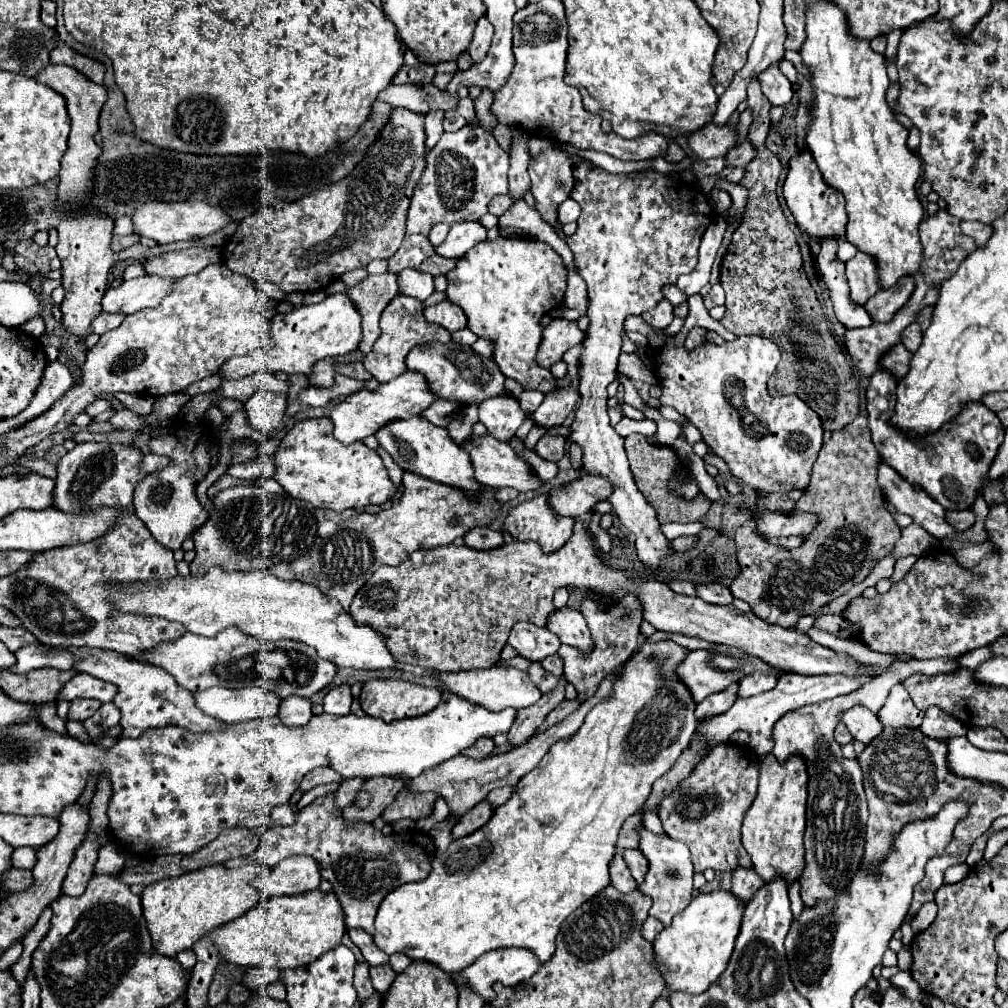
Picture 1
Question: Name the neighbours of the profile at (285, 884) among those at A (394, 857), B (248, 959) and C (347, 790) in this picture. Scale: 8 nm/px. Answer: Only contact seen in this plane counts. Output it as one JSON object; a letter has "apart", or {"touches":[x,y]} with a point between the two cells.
{"A":{"touches":[300,854]},"B":{"touches":[292,894]},"C":"apart"}

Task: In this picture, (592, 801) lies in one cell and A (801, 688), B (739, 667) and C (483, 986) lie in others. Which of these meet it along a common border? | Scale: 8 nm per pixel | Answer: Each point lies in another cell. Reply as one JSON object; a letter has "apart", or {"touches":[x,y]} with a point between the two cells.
{"A":{"touches":[692,733]},"B":{"touches":[682,680]},"C":{"touches":[500,948]}}

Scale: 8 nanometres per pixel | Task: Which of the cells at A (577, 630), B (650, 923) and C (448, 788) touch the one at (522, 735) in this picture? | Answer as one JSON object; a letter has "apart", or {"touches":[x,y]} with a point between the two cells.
{"A":"apart","B":"apart","C":{"touches":[526,741]}}

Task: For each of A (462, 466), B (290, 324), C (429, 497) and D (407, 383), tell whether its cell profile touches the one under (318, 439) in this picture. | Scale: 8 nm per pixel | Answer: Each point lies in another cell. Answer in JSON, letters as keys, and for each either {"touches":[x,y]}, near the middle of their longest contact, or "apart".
{"A":{"touches":[387,469]},"B":"apart","C":{"touches":[321,507]},"D":{"touches":[337,438]}}

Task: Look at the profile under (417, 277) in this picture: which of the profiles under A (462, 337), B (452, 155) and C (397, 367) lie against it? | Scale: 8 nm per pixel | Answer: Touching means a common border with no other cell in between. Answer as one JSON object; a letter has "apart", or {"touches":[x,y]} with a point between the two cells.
{"A":"apart","B":{"touches":[407,268]},"C":{"touches":[411,296]}}

